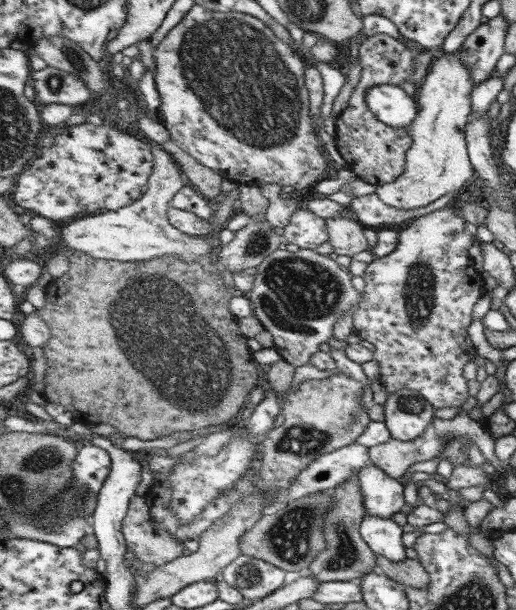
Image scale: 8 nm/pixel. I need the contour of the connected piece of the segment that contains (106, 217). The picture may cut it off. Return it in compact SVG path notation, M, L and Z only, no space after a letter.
M153 146L153 154L156 158L156 165L148 182L148 191L137 202L116 211L99 212L63 224L60 228L60 243L70 248L72 252L80 251L93 258L123 262L148 261L159 257L174 256L180 258L181 264L194 264L197 259L200 260L201 257L208 256L213 250L209 240L203 236L191 236L181 232L172 225L168 217L168 210L172 206L174 197L188 184L181 168L173 160L171 153L161 147Z

